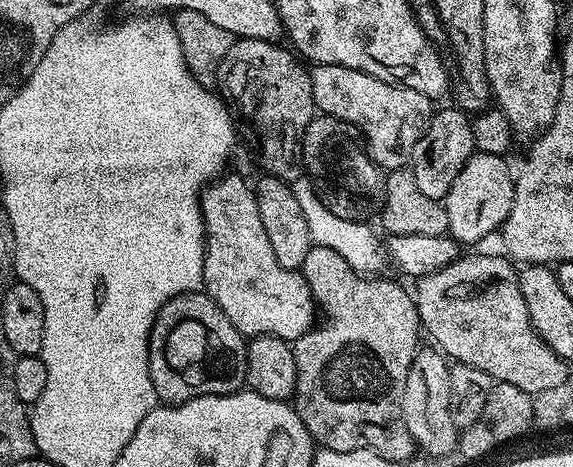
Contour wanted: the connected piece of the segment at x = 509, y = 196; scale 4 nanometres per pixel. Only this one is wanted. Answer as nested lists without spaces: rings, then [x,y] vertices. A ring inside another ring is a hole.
[[[475,151],[468,163],[460,167],[460,175],[456,175],[456,183],[452,183],[444,204],[448,215],[449,236],[463,246],[474,245],[493,233],[495,236],[508,219],[514,202],[515,174],[512,169],[510,173],[506,160],[505,156],[497,157]]]

